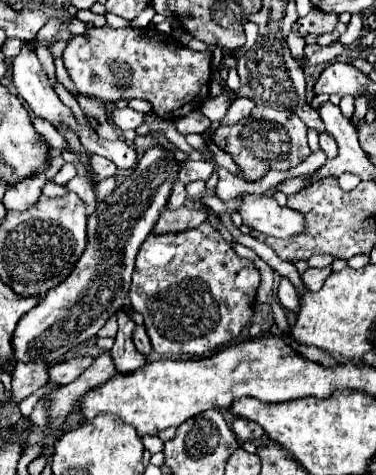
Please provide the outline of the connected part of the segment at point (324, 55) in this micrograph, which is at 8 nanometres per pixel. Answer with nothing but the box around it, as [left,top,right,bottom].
[304,41,348,65]

